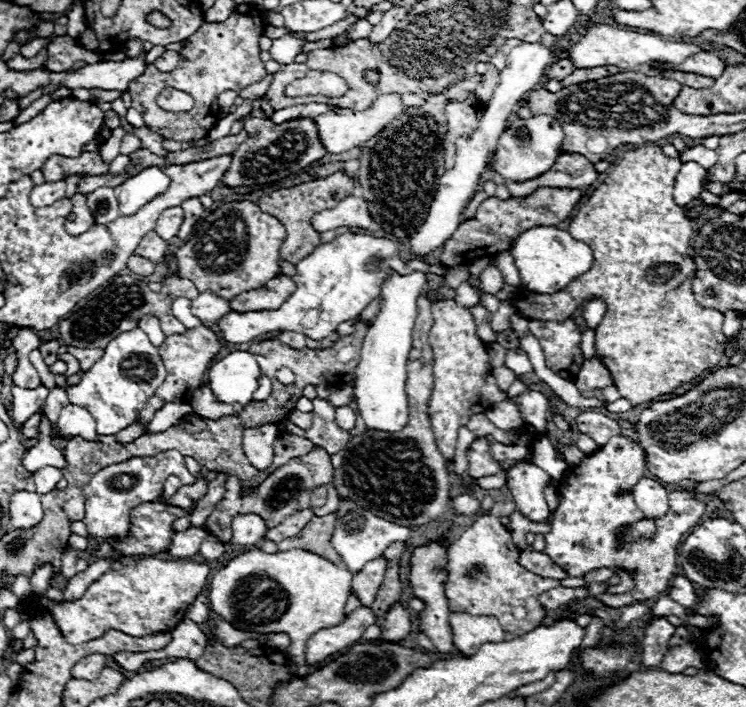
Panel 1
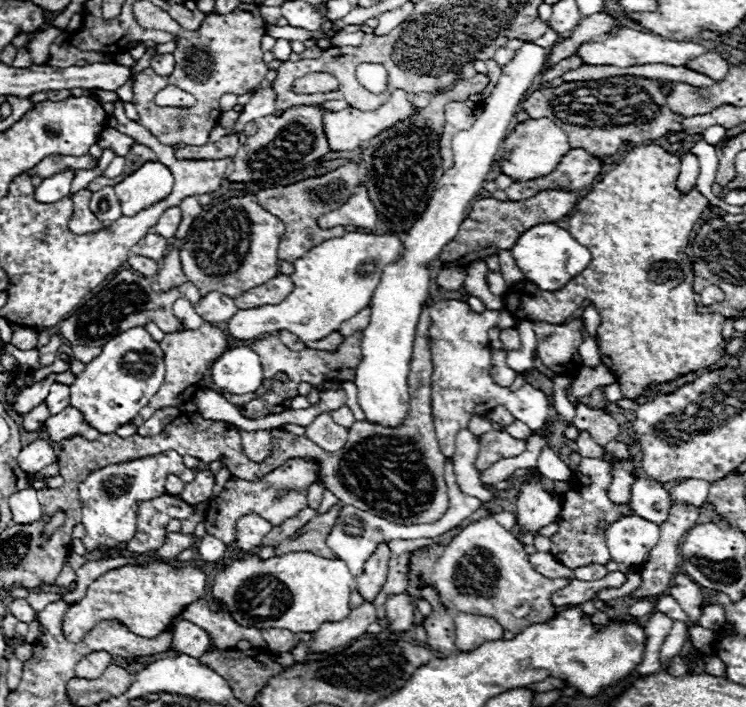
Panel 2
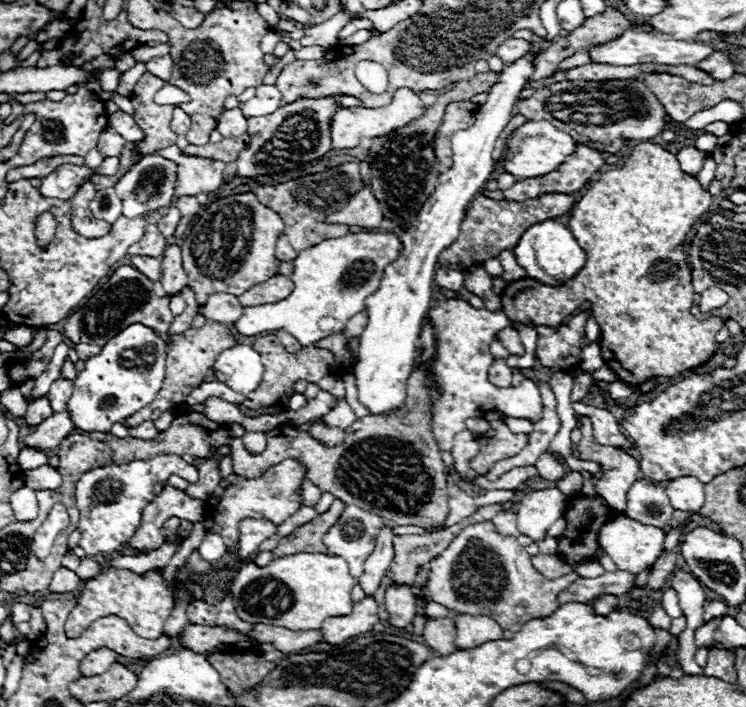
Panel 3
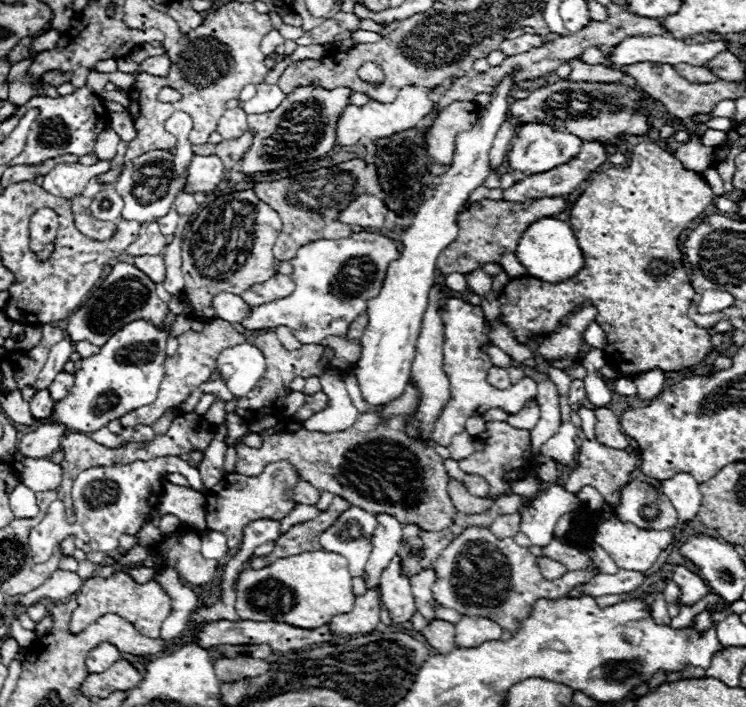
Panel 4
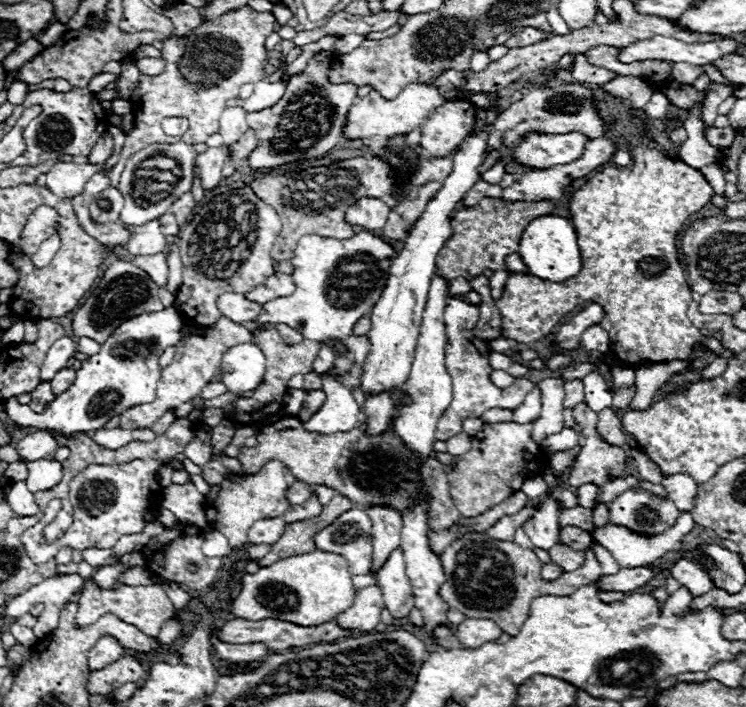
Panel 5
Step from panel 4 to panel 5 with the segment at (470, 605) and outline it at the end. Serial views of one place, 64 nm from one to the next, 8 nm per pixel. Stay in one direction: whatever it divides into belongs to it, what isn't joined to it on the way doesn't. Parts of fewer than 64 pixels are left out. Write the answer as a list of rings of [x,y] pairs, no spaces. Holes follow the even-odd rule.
[[[466,532],[440,554],[440,562],[444,564],[446,576],[446,582],[440,586],[440,598],[444,598],[450,608],[460,610],[468,618],[494,620],[510,636],[520,632],[534,598],[570,596],[580,586],[594,584],[602,576],[596,556],[586,550],[586,562],[582,568],[564,572],[558,580],[544,580],[540,576],[542,564],[530,548],[522,548],[510,540],[494,540],[486,532]]]

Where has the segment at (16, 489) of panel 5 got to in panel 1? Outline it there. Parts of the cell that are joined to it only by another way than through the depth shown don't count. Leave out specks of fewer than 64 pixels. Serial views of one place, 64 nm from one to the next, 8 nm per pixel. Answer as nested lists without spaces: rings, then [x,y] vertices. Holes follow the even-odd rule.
[[[16,492],[10,498],[10,524],[12,528],[28,530],[44,518],[38,492]]]

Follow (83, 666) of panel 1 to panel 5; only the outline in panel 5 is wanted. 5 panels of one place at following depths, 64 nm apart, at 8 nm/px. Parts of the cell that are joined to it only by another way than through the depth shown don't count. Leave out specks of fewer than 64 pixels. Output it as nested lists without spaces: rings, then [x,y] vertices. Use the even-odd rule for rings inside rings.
[[[104,636],[96,642],[96,646],[88,652],[88,664],[90,670],[98,670],[108,666],[110,662],[116,662],[120,656],[124,656],[124,648],[118,644],[116,638]]]

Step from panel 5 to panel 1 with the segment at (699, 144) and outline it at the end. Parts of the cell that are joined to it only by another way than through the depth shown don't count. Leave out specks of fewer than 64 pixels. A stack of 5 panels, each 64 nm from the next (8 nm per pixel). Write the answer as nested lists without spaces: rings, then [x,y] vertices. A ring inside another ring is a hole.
[[[688,162],[680,168],[674,184],[674,196],[676,204],[686,206],[690,200],[700,196],[702,192],[702,180],[704,180],[704,168],[696,162]]]

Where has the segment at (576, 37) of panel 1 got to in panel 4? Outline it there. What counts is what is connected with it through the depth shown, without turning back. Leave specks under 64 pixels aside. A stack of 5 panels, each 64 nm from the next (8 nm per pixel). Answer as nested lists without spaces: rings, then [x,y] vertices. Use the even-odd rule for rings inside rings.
[[[628,36],[620,44],[610,48],[610,62],[616,66],[628,66],[636,62],[654,62],[654,64],[692,64],[702,66],[712,60],[716,54],[724,52],[726,42],[704,42],[704,44],[686,44],[684,40],[676,40],[670,36]]]

